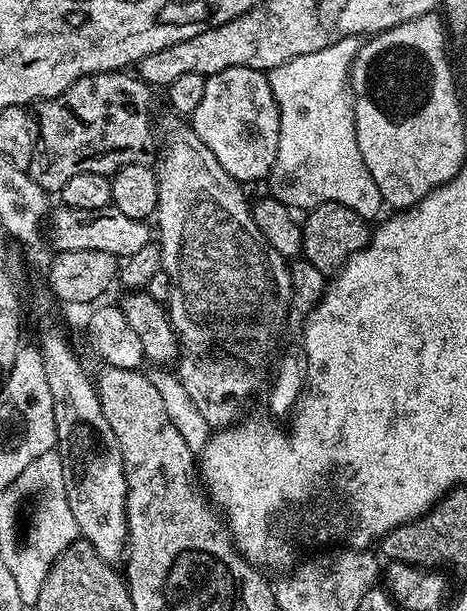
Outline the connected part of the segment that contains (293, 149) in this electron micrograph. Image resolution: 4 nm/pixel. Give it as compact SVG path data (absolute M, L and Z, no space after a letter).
M343 38L318 52L310 52L310 56L298 56L278 68L267 71L268 83L274 92L274 100L280 113L278 152L276 163L272 166L272 174L277 178L277 182L270 194L289 208L307 212L324 202L337 202L358 212L358 216L366 220L381 217L384 197L378 192L378 184L374 184L362 160L362 152L358 152L356 117L352 111L350 75L352 62L356 59L360 47L361 43L356 38Z

